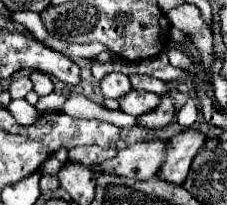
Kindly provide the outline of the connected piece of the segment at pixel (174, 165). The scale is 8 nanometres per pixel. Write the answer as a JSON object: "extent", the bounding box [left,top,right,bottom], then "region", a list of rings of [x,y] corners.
{"extent":[157,127,211,185],"region":[[[189,127],[183,133],[177,133],[175,137],[171,137],[171,145],[167,149],[167,157],[165,163],[161,165],[157,177],[175,185],[181,185],[189,173],[189,165],[193,161],[193,157],[211,141],[211,137],[207,137],[205,133],[201,133],[199,129]]]}

